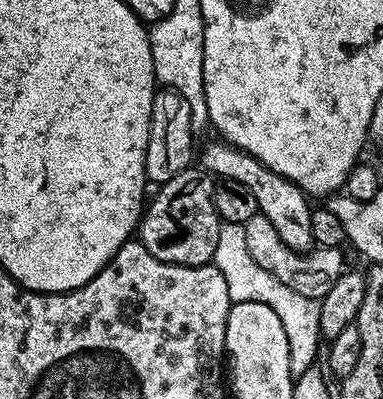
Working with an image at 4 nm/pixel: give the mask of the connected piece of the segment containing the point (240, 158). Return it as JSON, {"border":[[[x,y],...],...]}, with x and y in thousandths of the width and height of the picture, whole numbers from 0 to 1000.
{"border":[[[582,351],[554,356],[533,376],[530,424],[574,451],[603,451],[621,461],[642,461],[653,481],[663,481],[663,501],[674,501],[674,529],[715,561],[726,591],[747,614],[786,632],[817,624],[815,584],[809,581],[809,541],[820,516],[809,511],[807,489],[783,474],[783,464],[768,461],[734,441],[728,424],[684,411],[663,391],[653,391],[637,376]]]}

